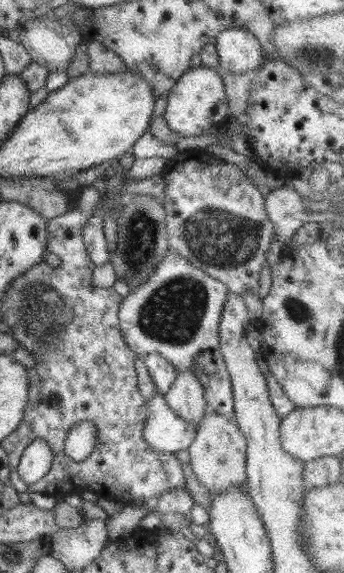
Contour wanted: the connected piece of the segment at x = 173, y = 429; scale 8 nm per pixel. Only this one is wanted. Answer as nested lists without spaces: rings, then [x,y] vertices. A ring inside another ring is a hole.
[[[154,395],[147,402],[148,419],[144,422],[144,441],[156,453],[176,454],[188,449],[196,436],[196,429],[176,415],[167,405],[166,397]]]

